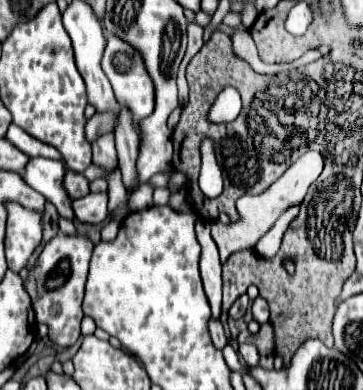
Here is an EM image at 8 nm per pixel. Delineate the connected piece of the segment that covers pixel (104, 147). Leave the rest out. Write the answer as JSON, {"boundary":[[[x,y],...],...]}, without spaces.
{"boundary":[[[105,133],[105,135],[97,137],[97,141],[93,141],[91,147],[93,147],[93,163],[97,163],[105,169],[117,167],[117,153],[115,153],[113,133]]]}

